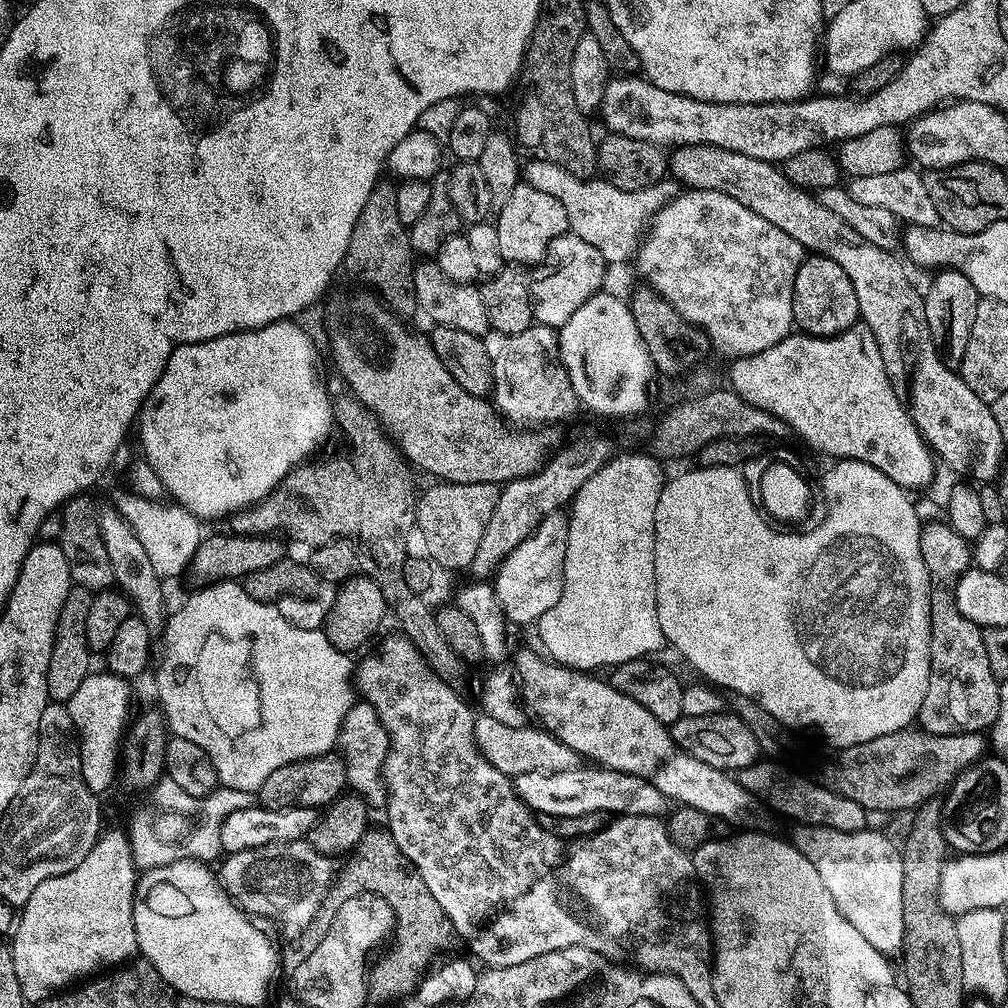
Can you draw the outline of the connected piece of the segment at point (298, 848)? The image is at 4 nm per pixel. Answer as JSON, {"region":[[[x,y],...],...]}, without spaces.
{"region":[[[307,839],[291,840],[290,842],[274,842],[273,844],[267,844],[266,846],[258,846],[257,848],[247,848],[241,852],[234,852],[225,855],[223,859],[219,861],[220,872],[218,868],[218,884],[225,893],[237,904],[241,913],[247,914],[249,917],[255,918],[257,916],[260,920],[269,920],[270,923],[276,924],[276,928],[285,936],[288,940],[296,940],[312,923],[316,920],[316,915],[320,912],[320,907],[324,904],[324,899],[328,900],[334,881],[337,879],[336,868],[334,865],[333,857],[324,856],[318,850],[314,850],[314,846],[310,846]]]}

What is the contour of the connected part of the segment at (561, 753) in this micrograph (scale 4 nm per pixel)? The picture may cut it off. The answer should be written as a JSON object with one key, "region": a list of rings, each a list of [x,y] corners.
{"region":[[[489,714],[476,717],[476,744],[490,762],[502,774],[515,778],[527,772],[566,772],[577,767],[578,755],[542,727],[523,728],[523,723],[508,724]]]}

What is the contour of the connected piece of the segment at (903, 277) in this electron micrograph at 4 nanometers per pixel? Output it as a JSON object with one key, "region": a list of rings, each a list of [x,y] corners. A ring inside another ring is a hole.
{"region":[[[682,146],[671,149],[670,176],[685,189],[697,192],[714,190],[734,198],[734,202],[742,202],[742,206],[754,210],[754,214],[766,218],[766,222],[794,238],[805,251],[838,262],[846,278],[850,278],[854,285],[860,320],[868,325],[882,350],[890,382],[896,380],[896,384],[904,388],[904,376],[916,368],[916,388],[912,388],[907,396],[916,396],[920,416],[944,416],[944,420],[984,420],[984,424],[994,419],[989,401],[980,396],[976,400],[968,400],[968,404],[960,404],[960,408],[956,408],[956,400],[940,404],[940,412],[936,412],[936,400],[932,400],[932,412],[924,408],[924,396],[972,396],[974,390],[966,386],[959,371],[945,364],[926,322],[921,289],[912,285],[904,269],[905,261],[900,261],[896,252],[887,252],[866,242],[840,216],[822,205],[813,193],[790,182],[783,169],[765,160],[746,158],[746,154],[716,146]]]}

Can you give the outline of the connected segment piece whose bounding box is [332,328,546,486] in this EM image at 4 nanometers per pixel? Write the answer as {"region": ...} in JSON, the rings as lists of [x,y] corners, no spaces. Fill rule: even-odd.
{"region":[[[380,328],[377,332],[371,334],[345,336],[341,335],[335,340],[332,354],[336,358],[336,368],[344,375],[346,383],[352,387],[351,395],[355,399],[359,400],[364,407],[369,411],[376,413],[381,421],[390,429],[391,435],[398,441],[398,447],[403,452],[404,457],[411,465],[414,465],[417,469],[419,467],[424,472],[429,472],[430,475],[436,476],[437,481],[447,482],[449,484],[494,484],[497,486],[503,486],[508,483],[509,480],[516,480],[520,476],[529,476],[531,472],[537,472],[541,464],[545,463],[546,451],[544,452],[544,444],[536,437],[536,434],[528,432],[520,432],[516,438],[512,437],[508,433],[509,427],[505,424],[505,421],[498,415],[495,407],[487,399],[471,396],[466,390],[462,390],[462,386],[458,386],[458,382],[454,382],[454,378],[450,374],[450,370],[446,370],[446,366],[442,366],[442,362],[438,358],[438,354],[434,354],[431,343],[427,339],[422,338],[423,335],[417,334],[411,336],[406,334],[406,331],[402,328]],[[385,356],[388,359],[388,364],[383,364],[380,359]]]}

